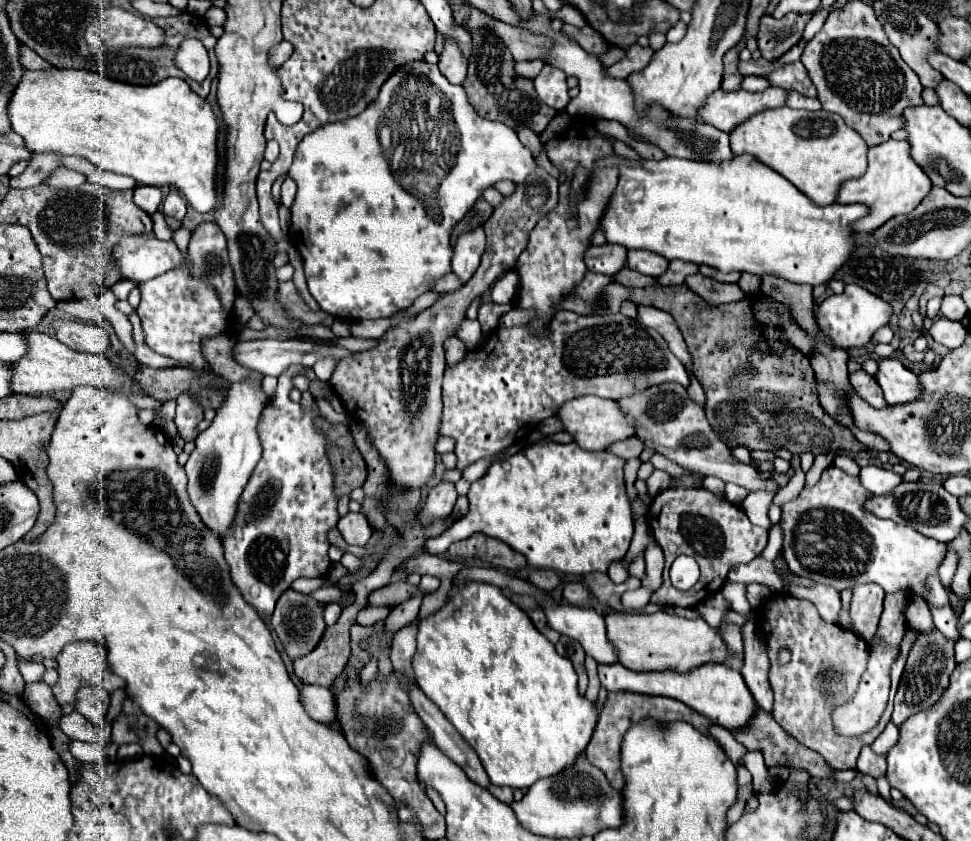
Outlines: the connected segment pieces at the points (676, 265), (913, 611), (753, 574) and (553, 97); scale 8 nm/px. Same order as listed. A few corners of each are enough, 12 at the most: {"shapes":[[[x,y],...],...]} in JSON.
{"shapes":[[[681,260],[669,262],[669,270],[657,278],[661,286],[683,284],[699,266]],[[921,598],[909,600],[905,622],[913,630],[933,630]],[[761,554],[753,562],[733,566],[729,582],[759,582],[783,592],[775,564]],[[545,64],[533,82],[539,98],[555,110],[571,100],[563,70]]]}

